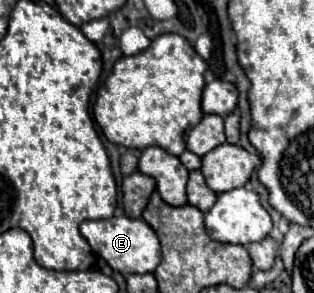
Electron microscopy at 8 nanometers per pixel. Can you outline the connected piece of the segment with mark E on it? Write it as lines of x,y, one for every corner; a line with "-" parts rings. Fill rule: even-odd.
110,217
102,221
84,221
80,225
82,235
88,239
90,247
108,261
114,271
120,273
152,273
160,261
160,239
156,231
142,219
130,217

